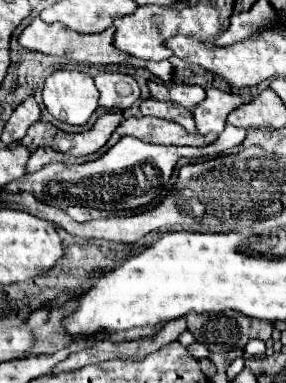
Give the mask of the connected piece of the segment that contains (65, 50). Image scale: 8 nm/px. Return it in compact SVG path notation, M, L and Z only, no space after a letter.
M39 17L31 21L31 25L27 25L19 37L19 43L27 49L33 51L41 51L47 55L55 55L55 57L67 57L71 61L77 63L89 63L89 65L113 65L113 63L129 63L133 55L119 51L113 47L113 37L115 37L115 27L105 29L99 35L81 35L75 33L71 29L67 29L63 23L45 23Z

